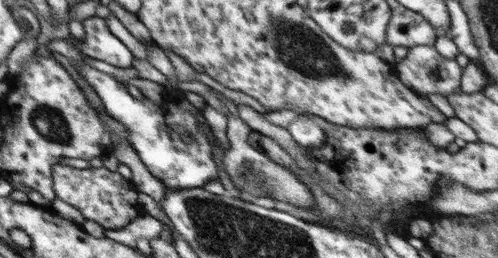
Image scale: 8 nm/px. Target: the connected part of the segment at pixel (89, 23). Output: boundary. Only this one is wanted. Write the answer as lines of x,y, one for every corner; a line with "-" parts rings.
92,16
83,22
86,38
83,53
94,59
106,61
116,67
132,67
135,55
106,26
104,18

